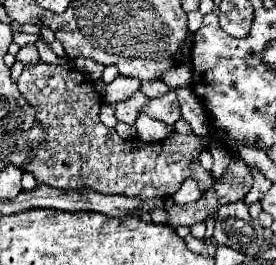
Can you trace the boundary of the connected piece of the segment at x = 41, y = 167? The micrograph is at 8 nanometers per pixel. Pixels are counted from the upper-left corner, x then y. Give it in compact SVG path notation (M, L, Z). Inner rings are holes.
M36 63L36 65L24 65L22 75L18 79L18 89L22 95L36 105L36 113L40 123L44 123L48 131L48 139L40 145L40 151L36 151L36 159L24 167L26 171L34 173L38 185L50 185L58 189L92 189L98 193L116 193L126 197L138 197L142 201L154 199L154 197L168 197L174 195L182 181L190 177L188 171L188 159L192 155L198 157L202 151L200 137L198 135L176 135L176 139L166 139L160 143L144 143L140 139L122 139L114 129L108 129L98 119L100 99L96 99L96 93L92 91L92 81L82 75L80 71L72 71L60 65L48 65L48 63Z

